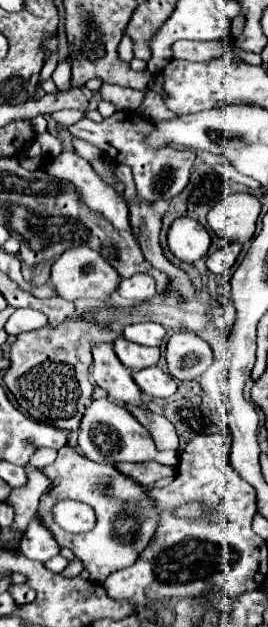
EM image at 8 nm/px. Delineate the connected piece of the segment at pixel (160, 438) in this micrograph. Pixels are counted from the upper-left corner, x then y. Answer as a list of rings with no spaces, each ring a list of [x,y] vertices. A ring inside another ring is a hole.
[[[128,407],[128,409],[150,431],[150,435],[152,435],[158,451],[178,449],[178,435],[176,435],[172,423],[164,415],[156,415],[152,411],[142,411],[142,409],[136,409],[136,407]]]

